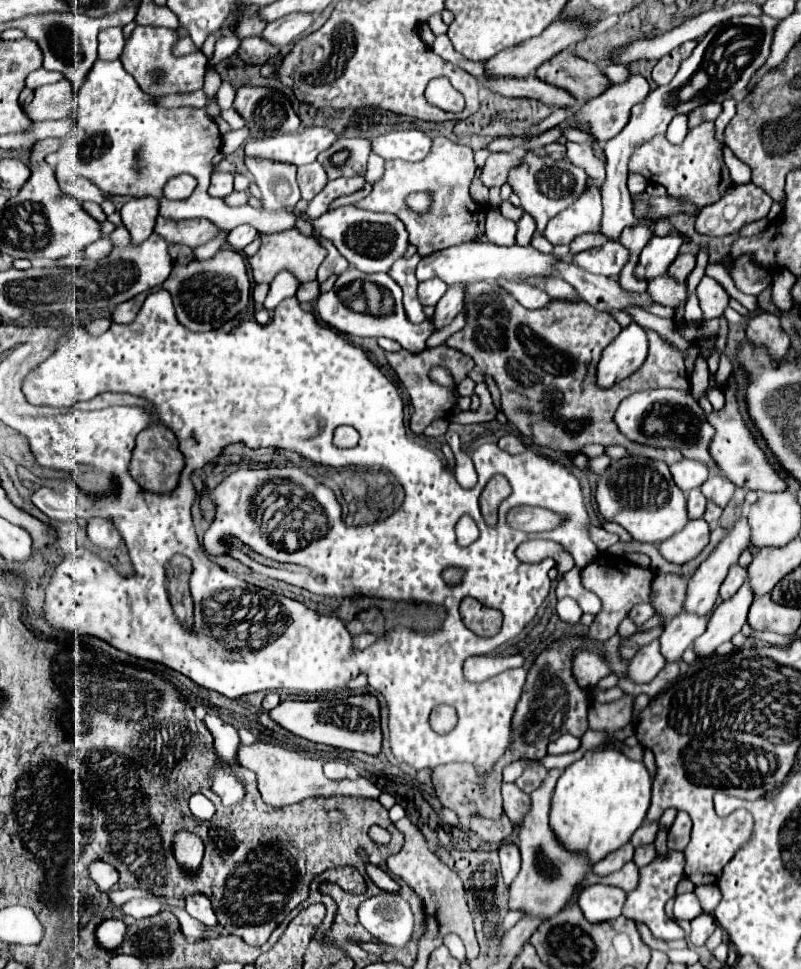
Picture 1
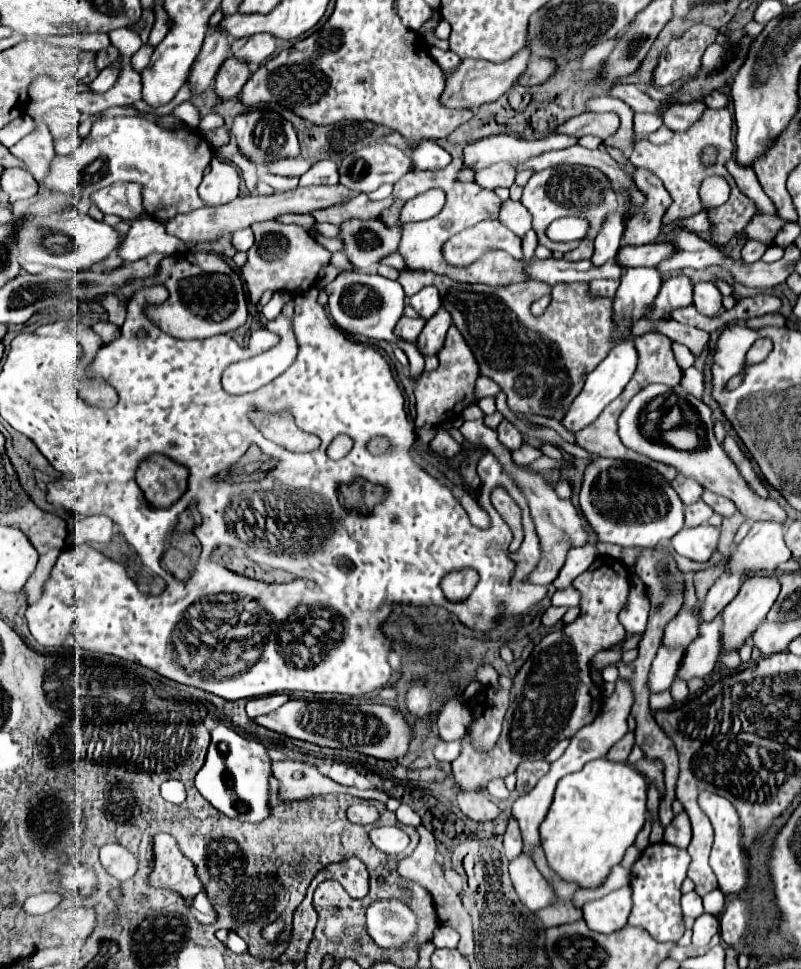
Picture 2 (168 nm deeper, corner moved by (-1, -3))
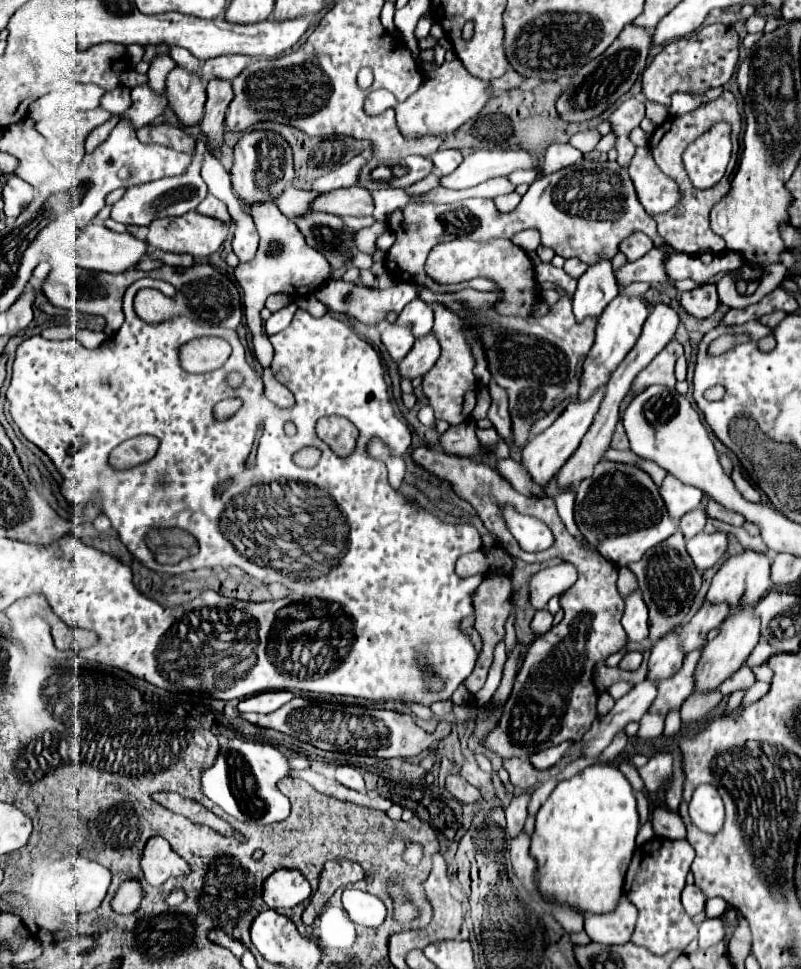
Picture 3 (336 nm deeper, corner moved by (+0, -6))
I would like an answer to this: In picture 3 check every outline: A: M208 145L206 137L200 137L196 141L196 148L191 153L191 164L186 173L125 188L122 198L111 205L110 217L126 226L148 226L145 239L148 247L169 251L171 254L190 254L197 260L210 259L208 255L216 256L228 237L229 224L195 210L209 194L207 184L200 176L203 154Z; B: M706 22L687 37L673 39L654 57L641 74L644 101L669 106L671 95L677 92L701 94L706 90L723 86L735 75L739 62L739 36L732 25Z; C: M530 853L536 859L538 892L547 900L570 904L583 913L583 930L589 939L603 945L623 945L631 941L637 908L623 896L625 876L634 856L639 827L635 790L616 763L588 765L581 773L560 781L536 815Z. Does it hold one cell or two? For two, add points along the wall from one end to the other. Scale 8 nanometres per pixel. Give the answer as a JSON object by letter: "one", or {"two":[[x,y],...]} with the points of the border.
{"A":{"two":[[195,210],[189,210],[177,216],[156,218],[148,226]]},"B":"one","C":{"two":[[622,896],[611,910],[605,913],[584,915]]}}

